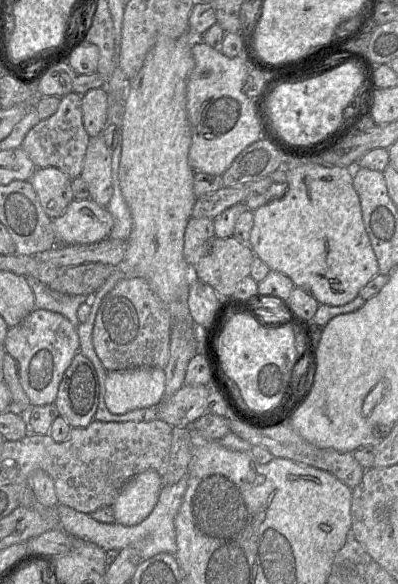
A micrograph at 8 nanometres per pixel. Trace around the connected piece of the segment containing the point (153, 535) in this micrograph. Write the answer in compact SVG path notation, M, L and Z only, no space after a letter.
M188 472L174 485L163 486L153 511L140 524L124 526L118 523L101 523L93 519L89 514L79 512L65 504L57 505L57 513L60 520L60 527L74 538L80 538L96 544L103 550L122 550L130 546L138 552L142 561L147 560L160 553L176 554L177 542L174 520L182 504L189 475Z

